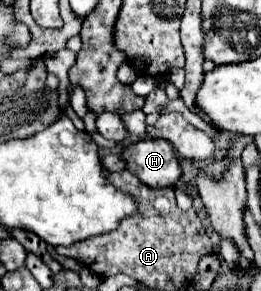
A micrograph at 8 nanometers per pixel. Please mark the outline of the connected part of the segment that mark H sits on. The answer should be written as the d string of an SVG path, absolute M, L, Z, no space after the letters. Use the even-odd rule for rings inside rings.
M139 140L125 148L123 158L127 160L129 170L151 188L175 186L181 178L179 156L167 140Z

